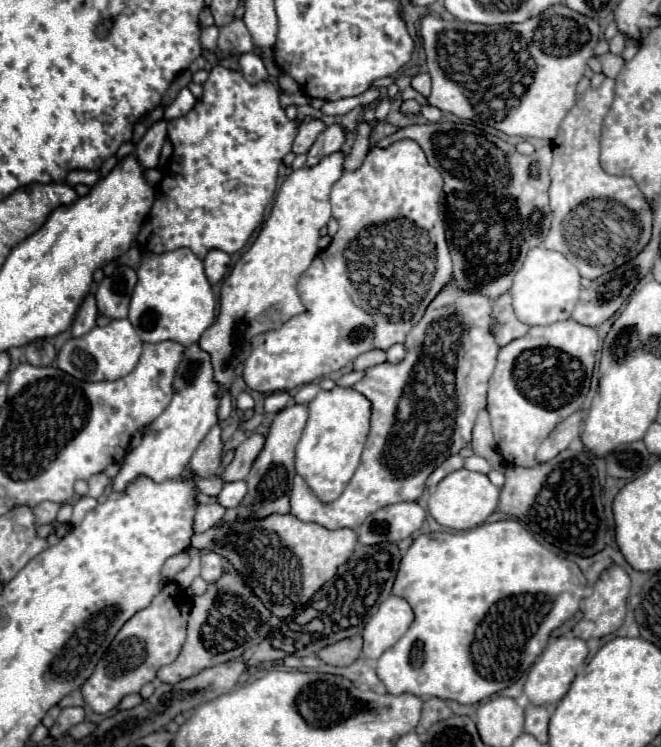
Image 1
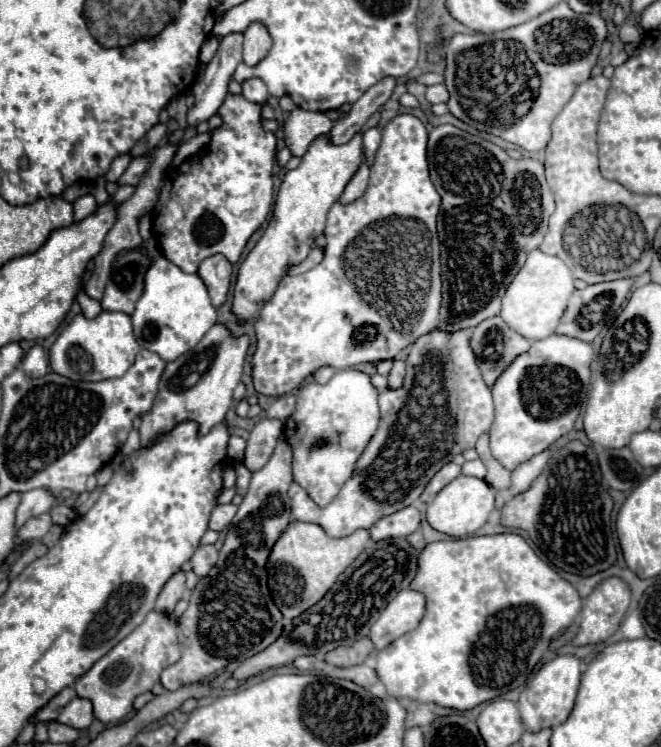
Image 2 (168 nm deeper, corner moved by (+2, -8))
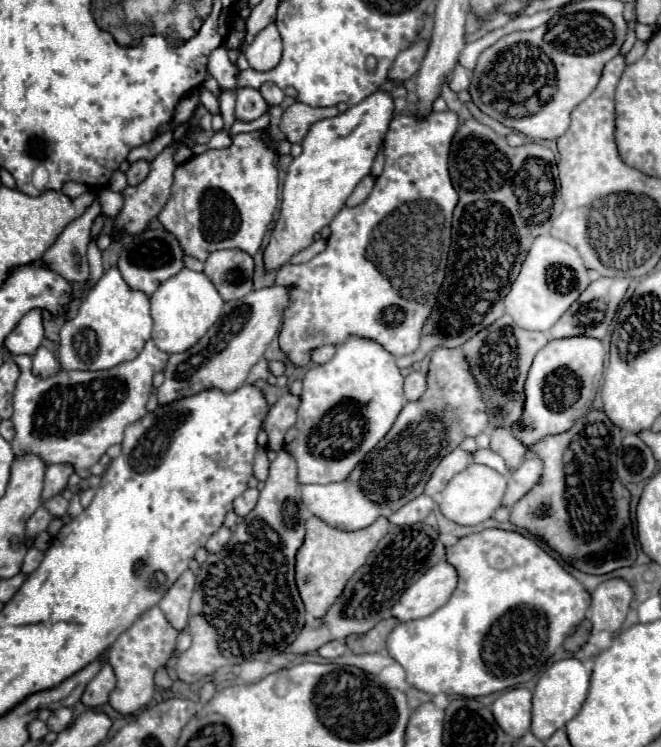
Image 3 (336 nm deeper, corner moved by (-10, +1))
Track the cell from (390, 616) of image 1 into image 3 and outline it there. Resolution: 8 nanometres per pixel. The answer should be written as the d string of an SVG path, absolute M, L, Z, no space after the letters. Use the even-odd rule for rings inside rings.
M440 560L400 596L400 600L392 608L392 616L396 616L400 622L428 616L448 602L456 586L456 568L450 562Z

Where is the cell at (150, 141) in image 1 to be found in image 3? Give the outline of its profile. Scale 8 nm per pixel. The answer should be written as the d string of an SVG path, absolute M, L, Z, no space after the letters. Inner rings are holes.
M140 160L140 162L134 162L132 166L130 166L130 170L126 172L126 178L128 178L128 184L130 186L136 186L136 184L140 184L146 176L148 176L148 172L150 172L150 164L148 162L144 162L144 160Z

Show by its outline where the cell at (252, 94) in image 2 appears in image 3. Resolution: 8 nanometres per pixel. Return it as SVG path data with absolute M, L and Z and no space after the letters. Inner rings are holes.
M266 82L266 84L262 84L260 94L264 96L264 100L266 100L270 106L276 106L276 104L280 104L280 102L284 100L284 92L282 92L274 82Z

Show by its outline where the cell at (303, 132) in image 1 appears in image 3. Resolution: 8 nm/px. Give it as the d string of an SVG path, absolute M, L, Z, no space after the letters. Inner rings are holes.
M294 102L282 116L280 122L280 130L286 134L286 138L296 144L302 142L302 138L306 136L306 132L310 130L310 126L318 120L336 116L338 110L336 108L312 108L308 104L302 102Z

